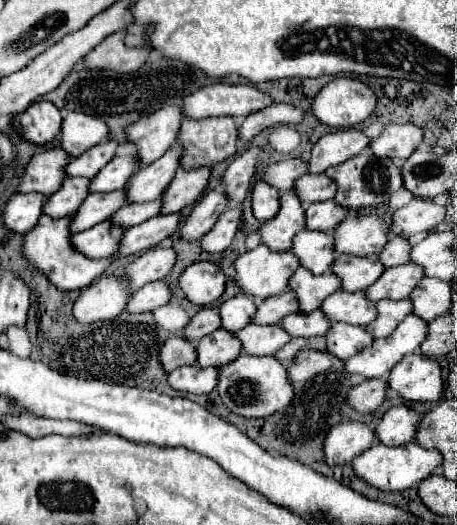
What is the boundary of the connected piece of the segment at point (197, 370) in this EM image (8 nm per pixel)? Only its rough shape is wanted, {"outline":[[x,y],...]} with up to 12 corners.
{"outline":[[179,367],[167,375],[171,389],[211,393],[217,369]]}

